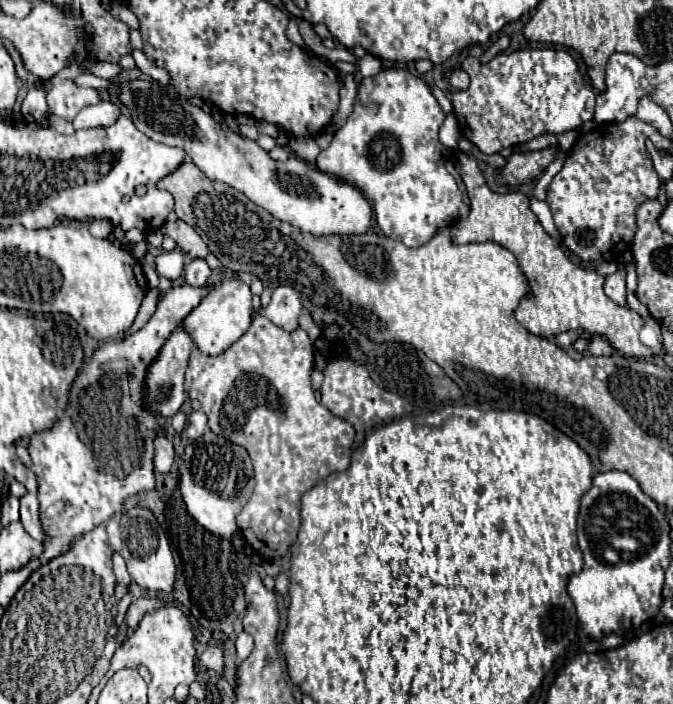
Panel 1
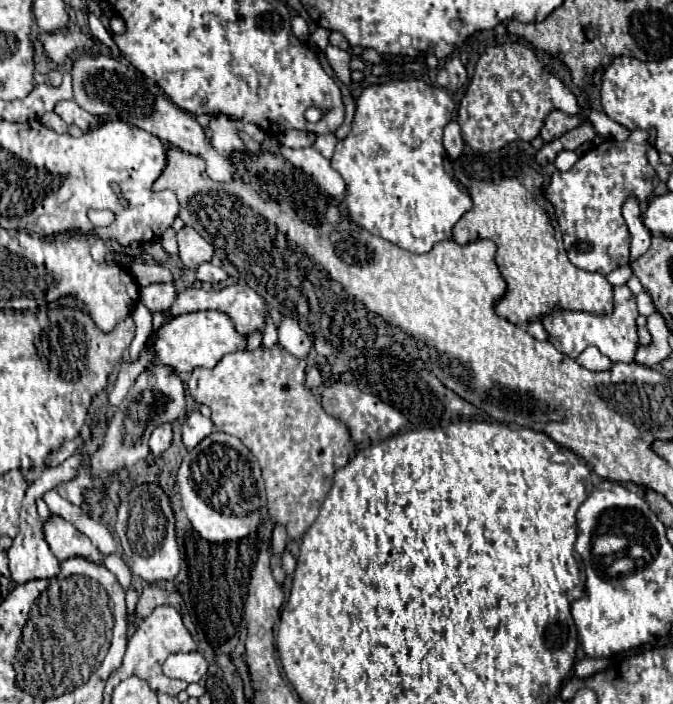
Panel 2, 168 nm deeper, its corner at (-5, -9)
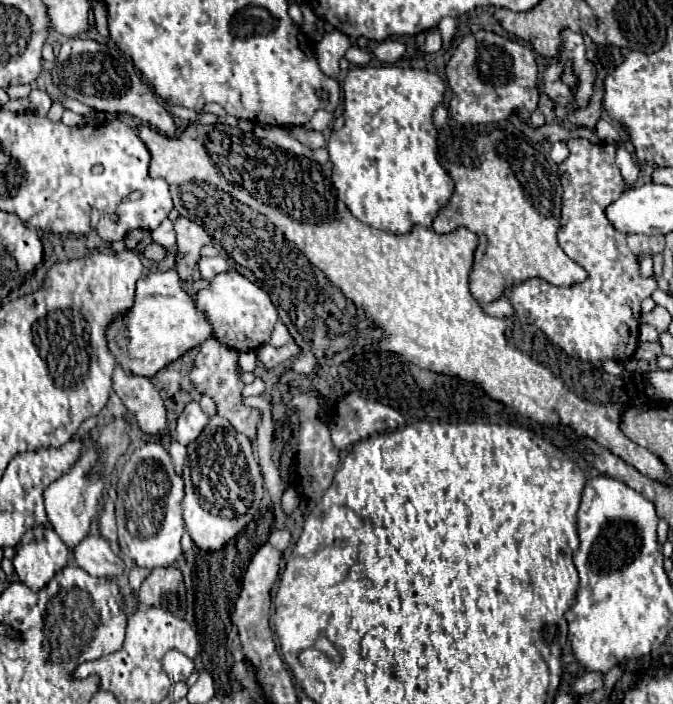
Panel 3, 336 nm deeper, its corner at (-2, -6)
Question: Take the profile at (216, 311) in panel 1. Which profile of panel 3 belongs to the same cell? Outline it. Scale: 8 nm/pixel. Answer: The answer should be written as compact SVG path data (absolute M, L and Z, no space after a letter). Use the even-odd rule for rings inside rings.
M176 268L148 274L136 282L136 298L126 314L118 314L106 328L106 342L116 364L134 376L154 376L166 364L212 336L212 326L196 308L194 300L180 288Z

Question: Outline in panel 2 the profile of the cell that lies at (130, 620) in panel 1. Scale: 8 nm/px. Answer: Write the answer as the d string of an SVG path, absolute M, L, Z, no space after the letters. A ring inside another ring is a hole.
M145 587L143 593L141 593L141 599L137 603L137 611L135 611L135 617L137 619L145 619L147 615L151 615L151 611L159 605L179 605L181 603L181 595L179 593L169 593L169 591L163 591L159 587Z

